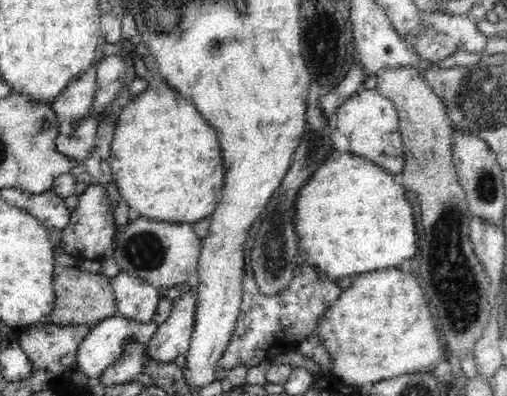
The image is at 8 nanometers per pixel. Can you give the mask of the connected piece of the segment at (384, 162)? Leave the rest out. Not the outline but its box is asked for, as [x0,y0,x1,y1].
[334,89,406,175]

